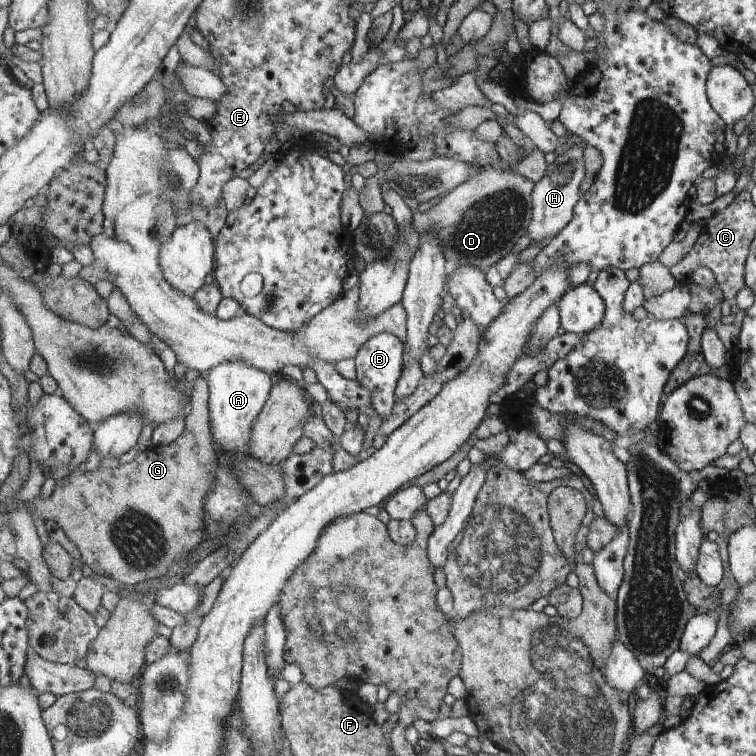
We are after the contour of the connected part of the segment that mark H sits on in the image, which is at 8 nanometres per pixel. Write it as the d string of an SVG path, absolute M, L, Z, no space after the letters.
M573 145L548 164L547 174L536 183L533 191L533 218L528 230L531 244L543 238L555 237L573 220L573 210L581 200L581 184L585 180L585 156L583 148Z

